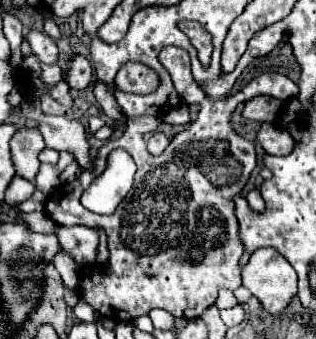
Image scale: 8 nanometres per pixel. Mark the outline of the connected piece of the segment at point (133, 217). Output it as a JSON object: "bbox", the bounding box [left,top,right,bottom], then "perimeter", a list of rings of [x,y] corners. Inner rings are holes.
{"bbox":[45,47,299,323],"perimeter":[[[165,47],[163,53],[159,53],[159,61],[169,71],[177,93],[181,97],[185,95],[183,97],[184,103],[197,103],[201,106],[199,117],[189,125],[189,129],[185,129],[177,137],[173,137],[171,145],[167,147],[167,169],[161,169],[161,157],[153,157],[149,153],[149,159],[147,159],[147,149],[145,149],[145,139],[143,139],[144,134],[154,131],[154,128],[162,122],[162,118],[137,116],[133,123],[127,125],[127,131],[123,133],[121,139],[109,141],[107,145],[103,145],[99,149],[93,173],[83,171],[81,173],[83,181],[79,177],[73,183],[59,185],[59,189],[55,189],[55,193],[51,193],[47,197],[47,205],[45,205],[47,217],[53,219],[61,227],[65,227],[65,225],[93,225],[95,227],[97,225],[97,227],[105,229],[107,247],[109,247],[109,269],[103,269],[103,267],[83,269],[77,289],[81,291],[79,295],[97,313],[101,313],[101,317],[107,317],[115,323],[131,323],[135,317],[147,315],[155,307],[165,309],[169,313],[173,313],[175,317],[197,319],[207,307],[211,307],[215,303],[219,289],[225,287],[229,291],[235,291],[237,287],[241,287],[239,257],[243,255],[243,243],[237,237],[237,219],[233,215],[233,209],[235,209],[233,197],[241,193],[251,171],[255,169],[255,145],[235,133],[235,129],[231,127],[231,113],[235,111],[237,103],[249,101],[251,97],[257,97],[257,95],[269,95],[269,97],[277,97],[281,101],[289,101],[291,97],[299,95],[299,87],[293,81],[289,81],[287,77],[263,75],[263,77],[253,79],[245,89],[241,90],[241,93],[237,93],[233,97],[212,100],[201,89],[201,85],[195,83],[195,79],[191,75],[189,53],[185,49]],[[113,149],[125,149],[137,165],[137,181],[133,187],[133,197],[125,197],[125,201],[119,205],[117,213],[113,213],[113,215],[95,215],[81,205],[79,197],[87,189],[87,185],[91,185],[105,170],[107,157]]]}

